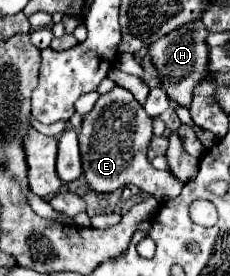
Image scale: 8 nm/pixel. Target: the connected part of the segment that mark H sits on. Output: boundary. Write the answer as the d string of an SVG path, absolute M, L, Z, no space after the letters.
M190 21L176 31L168 33L166 37L158 39L154 45L150 45L150 55L154 65L158 67L162 75L162 87L168 93L168 97L184 107L190 107L192 101L192 89L200 83L204 77L204 69L208 63L208 47L206 47L206 27L200 21Z

